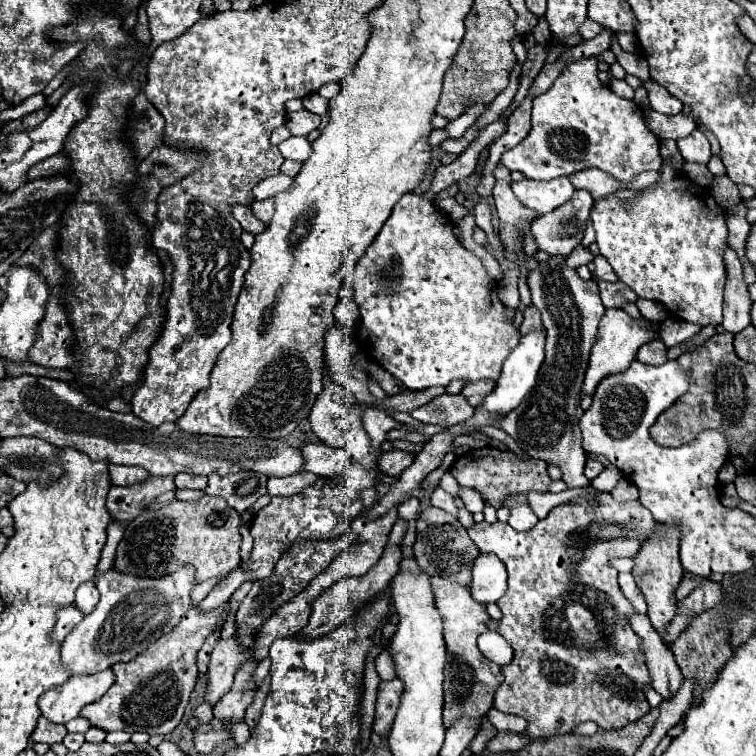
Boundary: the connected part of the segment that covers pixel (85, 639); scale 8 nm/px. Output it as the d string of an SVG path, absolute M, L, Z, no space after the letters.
M183 568L177 576L161 580L119 576L119 572L109 570L95 578L95 584L101 594L99 604L61 644L61 664L73 674L95 674L117 662L129 662L145 652L153 640L171 632L177 620L189 610L191 590L195 586L193 568Z

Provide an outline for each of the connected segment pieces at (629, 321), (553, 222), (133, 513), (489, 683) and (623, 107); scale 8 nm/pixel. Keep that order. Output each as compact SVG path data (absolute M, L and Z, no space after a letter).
M607 310L605 316L599 322L599 332L597 332L597 340L591 348L591 358L589 358L589 368L585 372L585 382L581 388L583 396L593 396L595 388L599 386L599 382L611 374L619 374L625 372L629 368L629 364L637 358L637 350L647 344L649 340L653 340L655 330L647 320L633 320L627 312L623 310Z
M577 190L569 202L551 214L543 214L531 222L531 236L537 248L547 254L569 256L575 246L581 244L583 232L589 222L589 210L593 198L589 192Z
M153 476L145 484L133 486L111 486L107 494L107 512L115 522L133 522L167 490L175 490L173 476Z
M431 578L435 604L439 608L439 614L443 618L443 636L447 644L447 666L445 666L445 710L443 710L443 722L449 728L457 716L485 716L493 706L493 696L499 684L503 682L501 666L487 660L479 648L477 638L487 630L485 622L489 620L487 610L483 604L479 604L471 592L455 584L447 578Z
M597 60L571 62L553 86L533 100L531 132L501 156L509 170L519 170L529 180L553 180L587 168L599 168L621 182L631 182L643 170L659 170L659 138L647 128L643 110L613 94L597 78Z

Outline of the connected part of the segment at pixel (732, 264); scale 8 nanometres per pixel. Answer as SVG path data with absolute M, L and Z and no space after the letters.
M731 248L725 250L725 264L729 268L729 280L725 284L725 308L721 326L731 334L739 334L745 326L751 324L749 310L753 302L749 300L747 284L743 282L741 262Z

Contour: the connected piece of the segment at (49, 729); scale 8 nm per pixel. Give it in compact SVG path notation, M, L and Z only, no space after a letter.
M39 718L31 738L35 742L45 742L45 744L53 744L53 742L61 742L67 734L67 728L63 724L55 724L55 722L49 722L47 718Z

